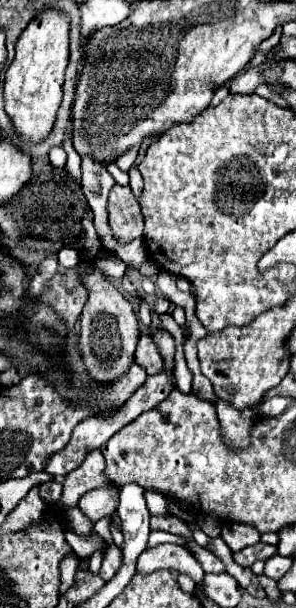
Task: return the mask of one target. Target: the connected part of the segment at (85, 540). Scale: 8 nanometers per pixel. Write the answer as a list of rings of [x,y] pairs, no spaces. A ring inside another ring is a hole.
[[[67,529],[65,531],[65,539],[69,541],[69,545],[73,545],[73,549],[75,549],[75,555],[77,557],[91,557],[95,551],[101,551],[101,553],[105,553],[107,551],[107,547],[105,547],[105,541],[97,535],[93,536],[79,536],[73,531]]]

